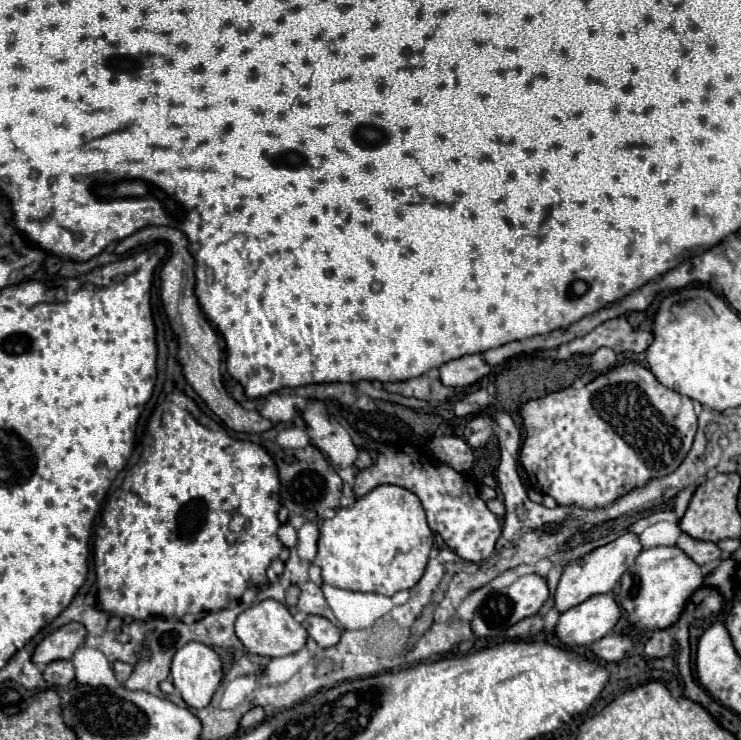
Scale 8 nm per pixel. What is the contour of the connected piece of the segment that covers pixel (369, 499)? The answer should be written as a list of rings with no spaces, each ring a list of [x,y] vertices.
[[[378,485],[366,497],[358,497],[352,507],[340,507],[334,517],[320,523],[318,553],[312,565],[322,569],[326,585],[392,597],[420,581],[432,545],[434,537],[420,499],[408,489]]]

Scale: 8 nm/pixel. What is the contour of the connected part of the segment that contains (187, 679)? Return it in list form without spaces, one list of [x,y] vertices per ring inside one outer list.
[[[190,641],[174,655],[172,661],[174,687],[180,689],[182,699],[194,709],[202,709],[210,703],[222,677],[224,673],[220,655],[208,645]]]

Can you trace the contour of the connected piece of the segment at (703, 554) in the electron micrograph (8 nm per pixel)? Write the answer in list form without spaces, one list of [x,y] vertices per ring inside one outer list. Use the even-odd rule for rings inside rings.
[[[682,533],[678,543],[676,543],[688,557],[692,557],[698,565],[714,565],[720,561],[722,551],[716,543],[712,541],[698,541],[690,537],[688,533]]]

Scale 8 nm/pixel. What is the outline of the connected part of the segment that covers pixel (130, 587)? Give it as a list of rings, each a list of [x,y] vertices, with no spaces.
[[[178,391],[170,393],[168,399],[164,399],[164,403],[160,403],[156,407],[156,411],[152,413],[152,417],[148,421],[146,431],[154,441],[152,443],[154,451],[152,451],[148,463],[136,463],[132,469],[128,469],[128,473],[122,481],[122,487],[120,487],[122,493],[116,493],[116,497],[108,499],[106,509],[102,513],[102,523],[96,531],[94,571],[96,571],[96,585],[98,585],[98,609],[108,613],[108,615],[116,615],[122,619],[132,617],[136,621],[150,621],[154,617],[162,617],[162,619],[178,617],[178,619],[182,619],[186,613],[196,615],[200,611],[226,609],[232,601],[240,599],[248,587],[266,585],[268,583],[266,569],[274,559],[278,559],[278,555],[282,551],[282,543],[276,537],[276,531],[280,527],[280,521],[278,521],[280,479],[278,479],[276,465],[274,465],[272,457],[266,453],[266,449],[262,445],[252,443],[252,441],[238,443],[236,439],[232,439],[224,431],[224,427],[220,427],[216,421],[204,417],[192,399],[188,399],[184,393],[178,393]]]

